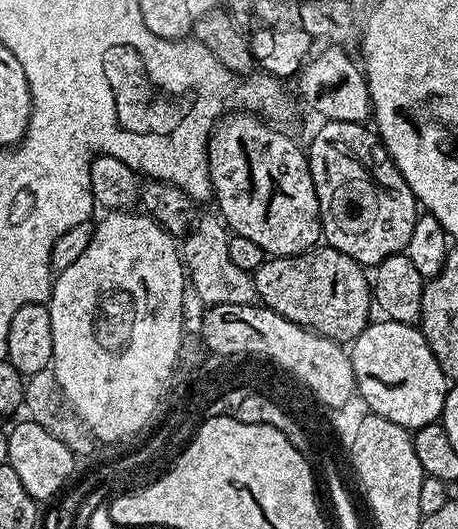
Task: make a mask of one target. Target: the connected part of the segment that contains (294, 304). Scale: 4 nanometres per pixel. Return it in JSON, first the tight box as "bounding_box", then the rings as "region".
{"bounding_box":[254,248,374,340],"region":[[[313,248],[303,254],[269,257],[254,272],[259,301],[286,320],[333,340],[355,340],[370,325],[374,314],[374,290],[365,267],[331,248]]]}

